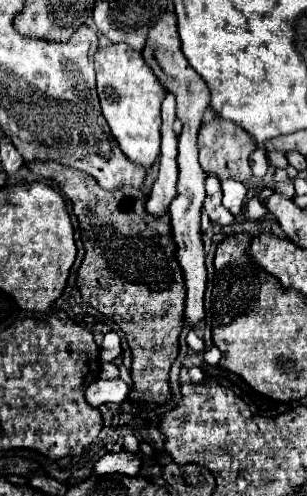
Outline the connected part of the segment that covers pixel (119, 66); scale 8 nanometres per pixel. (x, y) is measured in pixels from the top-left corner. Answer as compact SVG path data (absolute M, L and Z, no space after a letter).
M126 43L100 47L94 55L94 67L102 115L120 149L134 163L146 169L152 167L160 151L160 105L166 97L162 87L158 87L158 79L154 79L154 73L146 67L142 53Z

